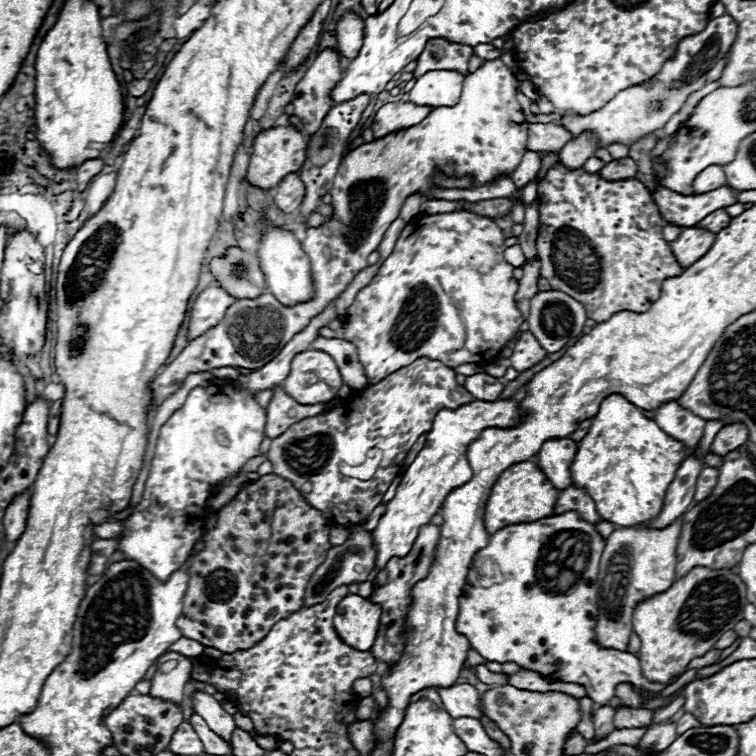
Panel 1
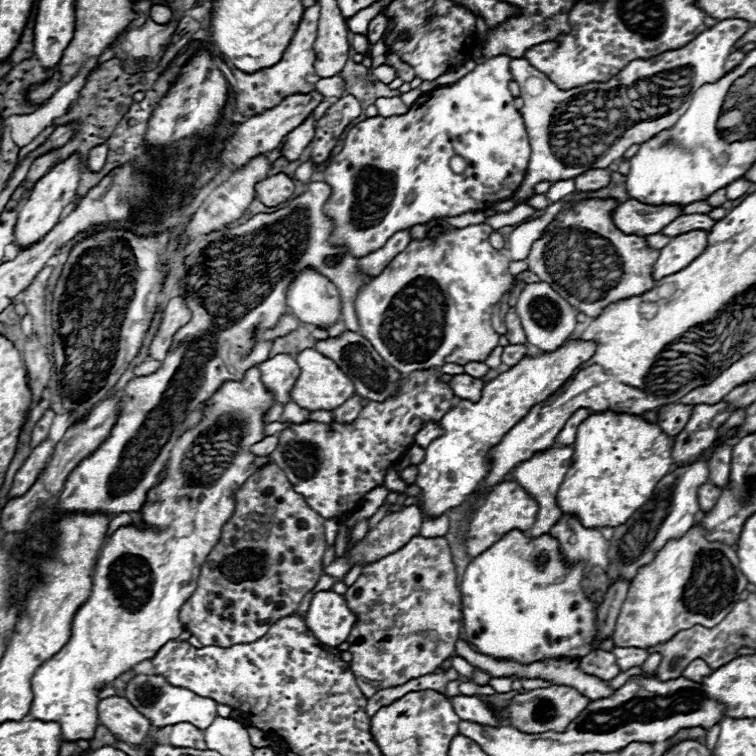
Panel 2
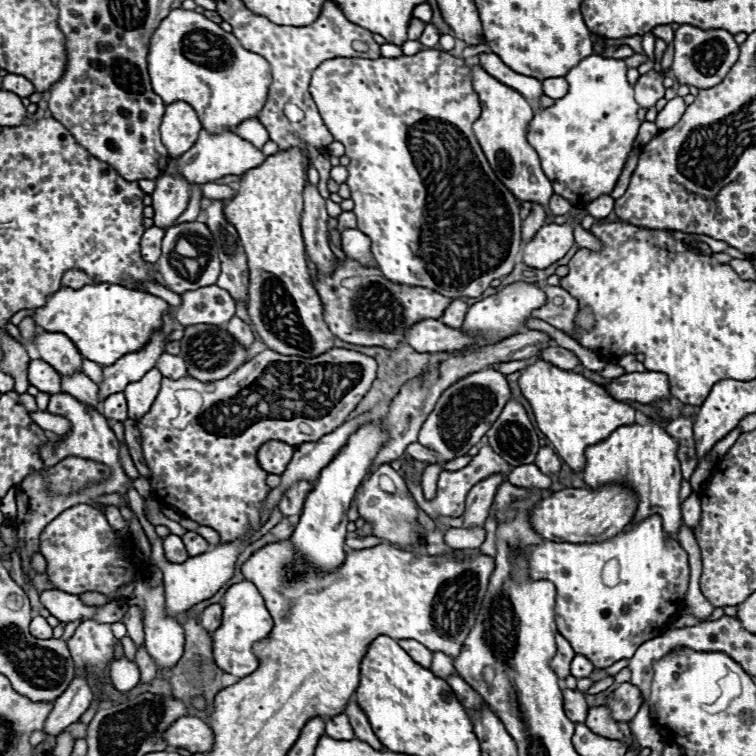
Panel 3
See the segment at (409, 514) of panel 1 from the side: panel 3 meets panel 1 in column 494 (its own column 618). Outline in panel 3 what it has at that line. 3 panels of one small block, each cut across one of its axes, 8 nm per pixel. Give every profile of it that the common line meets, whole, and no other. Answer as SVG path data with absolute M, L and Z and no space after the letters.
M540 358L530 362L522 370L518 384L524 398L532 406L538 428L546 434L556 454L574 472L580 472L584 468L586 446L592 446L608 438L622 424L626 426L634 422L634 408L620 400L614 400L604 386L588 380L578 372L572 372L572 370L564 372L562 368L556 368L554 364L548 364L546 360L540 360Z

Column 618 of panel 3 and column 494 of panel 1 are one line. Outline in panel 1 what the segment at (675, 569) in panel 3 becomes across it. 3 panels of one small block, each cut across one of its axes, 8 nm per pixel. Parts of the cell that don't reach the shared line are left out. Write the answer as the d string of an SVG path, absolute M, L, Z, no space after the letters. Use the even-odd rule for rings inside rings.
M578 512L552 514L548 518L540 518L536 522L520 522L500 528L490 536L488 546L476 552L474 566L468 574L468 580L460 594L460 610L456 618L456 630L464 634L472 648L486 660L494 662L514 662L524 668L538 670L550 680L562 680L580 684L586 688L588 696L594 704L608 704L614 698L616 686L622 682L632 682L638 688L644 688L652 694L662 690L660 684L648 682L642 676L640 662L630 652L604 650L596 642L596 618L598 618L598 568L600 556L606 540L598 534L596 524L590 524L578 516ZM484 560L484 568L494 562L504 576L504 582L482 586L480 570L476 570L476 562Z

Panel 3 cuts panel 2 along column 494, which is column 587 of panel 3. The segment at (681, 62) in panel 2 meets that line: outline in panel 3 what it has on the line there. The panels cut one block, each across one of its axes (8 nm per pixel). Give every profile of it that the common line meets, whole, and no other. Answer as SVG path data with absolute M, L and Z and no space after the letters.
M598 196L596 200L592 200L592 204L586 204L586 210L596 220L602 220L602 218L606 218L614 210L614 198L610 198L610 196Z

